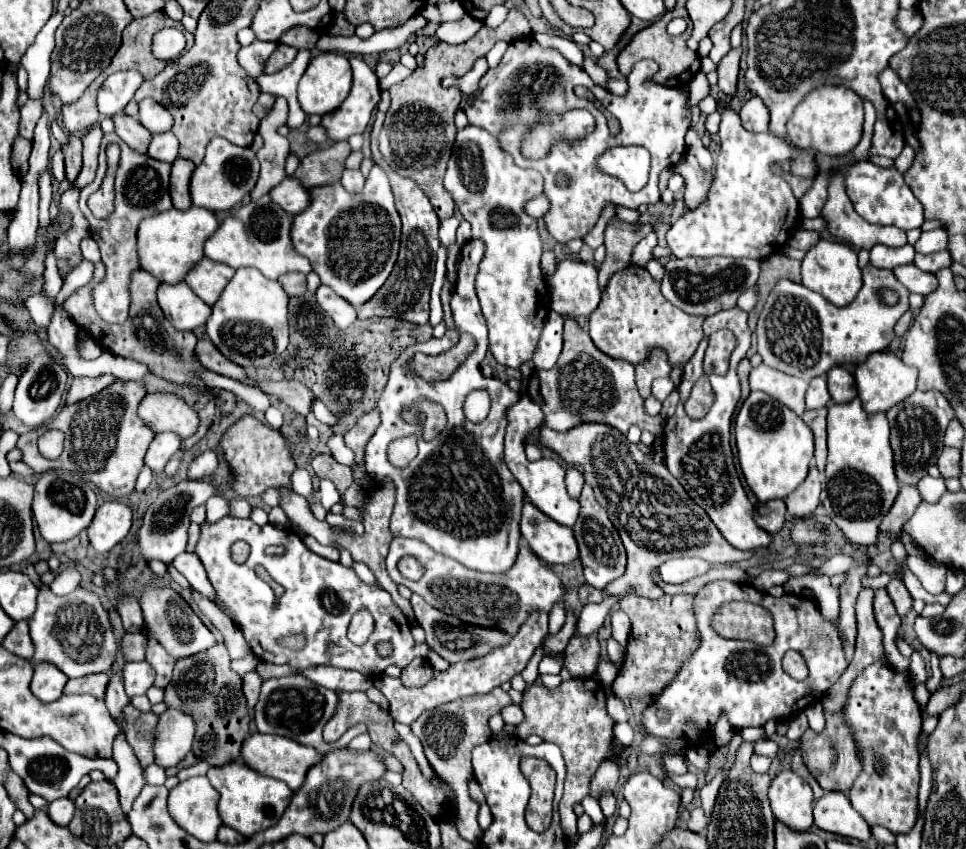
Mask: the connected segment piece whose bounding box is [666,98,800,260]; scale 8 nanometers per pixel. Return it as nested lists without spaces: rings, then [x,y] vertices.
[[[722,98],[716,100],[716,110],[722,116],[718,132],[722,146],[714,184],[700,208],[686,212],[672,224],[666,234],[668,248],[676,258],[730,256],[764,260],[778,252],[800,226],[800,208],[792,188],[786,186],[784,178],[770,172],[770,162],[792,158],[793,148],[770,132],[754,134],[744,130],[738,114]]]

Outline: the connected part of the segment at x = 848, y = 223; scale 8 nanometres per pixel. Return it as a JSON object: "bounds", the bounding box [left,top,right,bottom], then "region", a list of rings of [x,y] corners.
{"bounds":[820,176,906,250],"region":[[[840,176],[830,184],[828,200],[826,200],[820,216],[824,218],[826,228],[834,238],[838,238],[854,248],[870,250],[876,244],[894,246],[894,248],[906,244],[904,230],[900,230],[896,226],[870,224],[852,210],[852,204],[846,202],[846,192],[844,192]]]}

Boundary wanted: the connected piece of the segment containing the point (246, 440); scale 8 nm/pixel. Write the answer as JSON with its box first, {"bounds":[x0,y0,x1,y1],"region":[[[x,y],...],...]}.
{"bounds":[220,416,296,496],"region":[[[242,416],[224,433],[220,446],[224,450],[226,462],[232,466],[234,490],[240,496],[260,496],[268,488],[280,488],[280,486],[292,488],[290,476],[296,470],[296,464],[292,462],[288,442],[282,432],[270,428],[268,424],[260,422],[254,416]]]}

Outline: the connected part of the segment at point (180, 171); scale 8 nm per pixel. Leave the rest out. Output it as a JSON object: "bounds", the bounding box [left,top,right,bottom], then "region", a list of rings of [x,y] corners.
{"bounds":[170,158,194,210],"region":[[[176,158],[172,164],[172,176],[170,176],[170,196],[174,202],[174,208],[178,210],[186,210],[192,204],[190,198],[190,178],[194,172],[194,162],[184,160],[184,158]]]}

